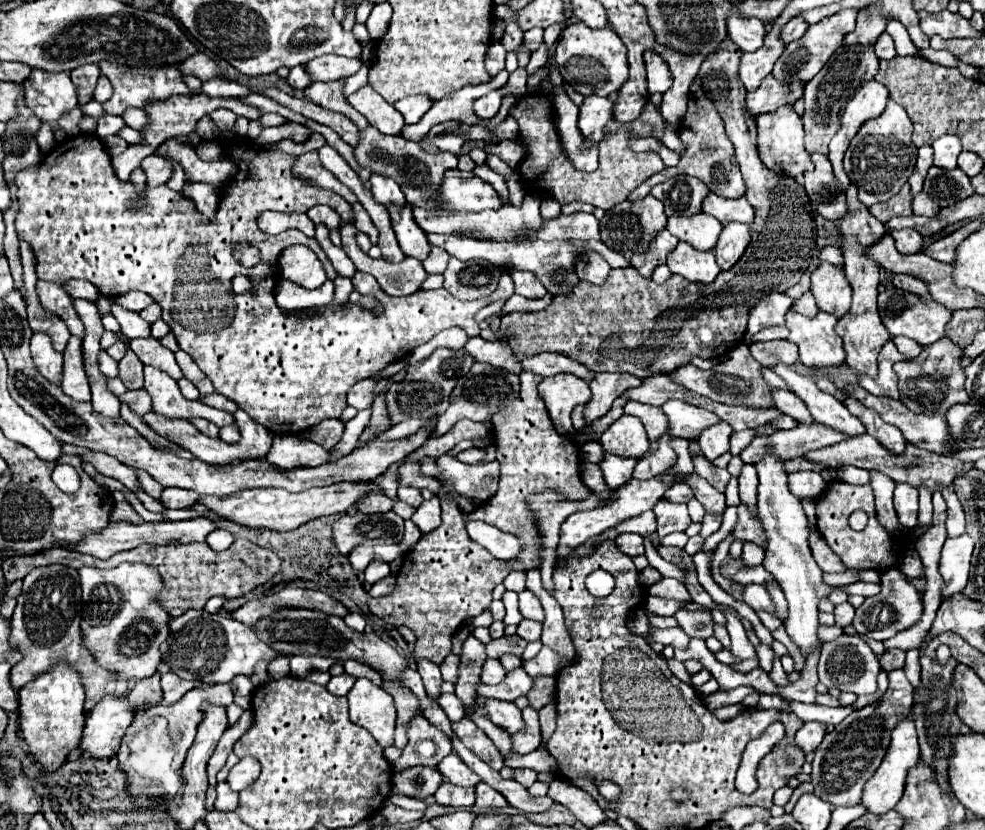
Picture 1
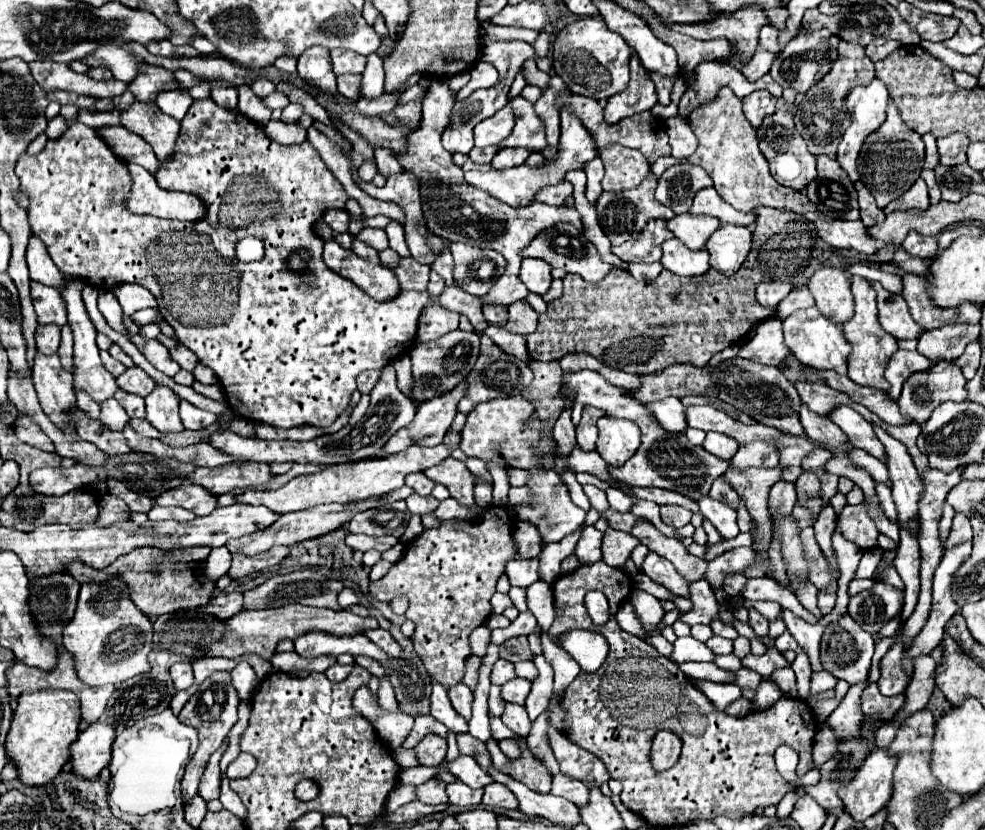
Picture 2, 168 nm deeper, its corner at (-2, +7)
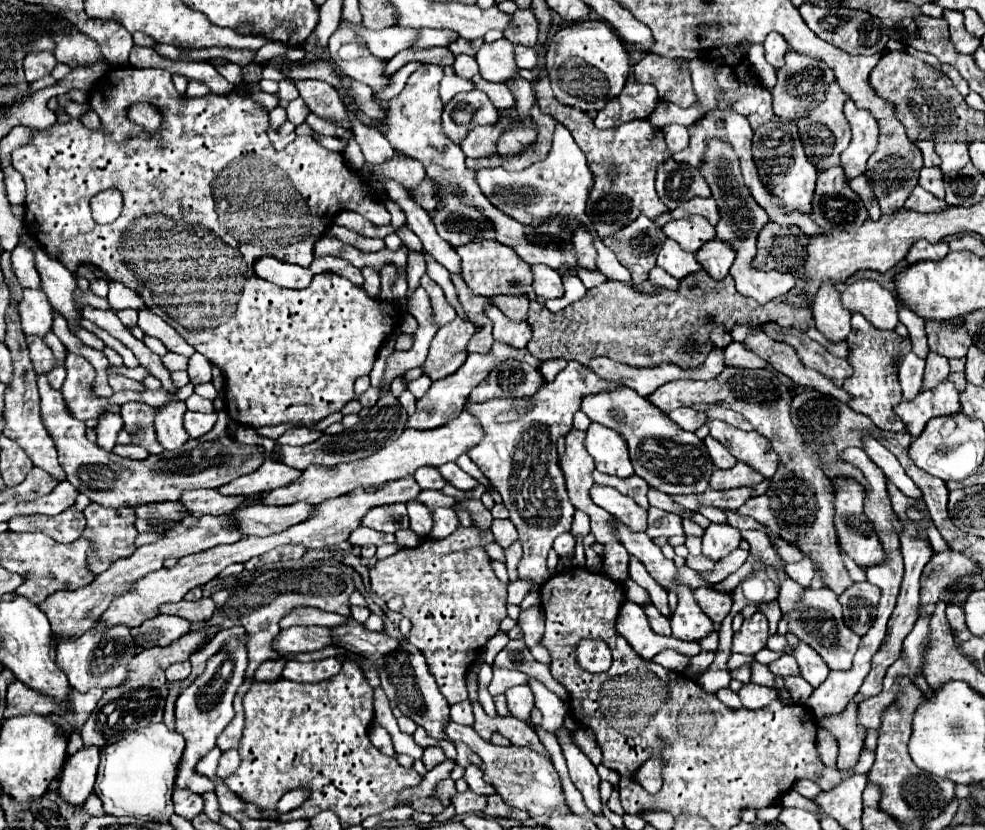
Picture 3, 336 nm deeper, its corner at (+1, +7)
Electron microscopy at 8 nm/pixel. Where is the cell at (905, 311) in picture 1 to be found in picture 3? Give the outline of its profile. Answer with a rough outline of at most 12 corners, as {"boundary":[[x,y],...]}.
{"boundary":[[872,279],[846,285],[842,303],[876,329],[898,325],[896,297]]}

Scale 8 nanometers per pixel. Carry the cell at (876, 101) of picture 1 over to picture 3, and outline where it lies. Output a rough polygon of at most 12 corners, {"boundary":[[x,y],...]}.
{"boundary":[[852,99],[844,115],[852,141],[842,151],[848,179],[866,171],[866,161],[878,143],[878,123]]}

